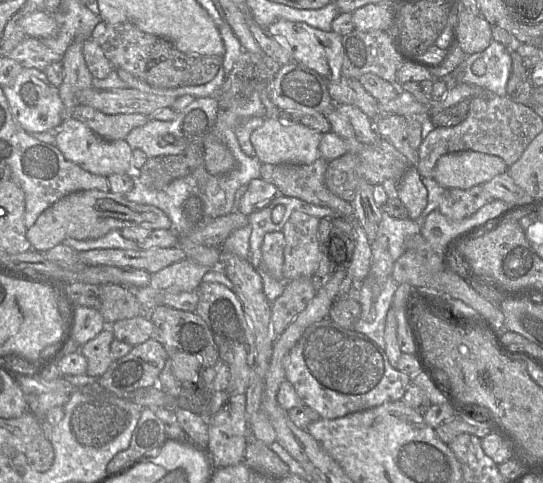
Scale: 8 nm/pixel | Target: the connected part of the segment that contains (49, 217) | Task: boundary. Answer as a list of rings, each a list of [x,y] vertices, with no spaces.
[[[97,189],[82,190],[64,196],[44,210],[33,226],[27,229],[26,237],[32,249],[47,251],[66,239],[98,239],[111,230],[120,230],[128,226],[141,226],[149,230],[170,230],[169,217],[159,208],[140,204],[125,198],[125,195]]]

